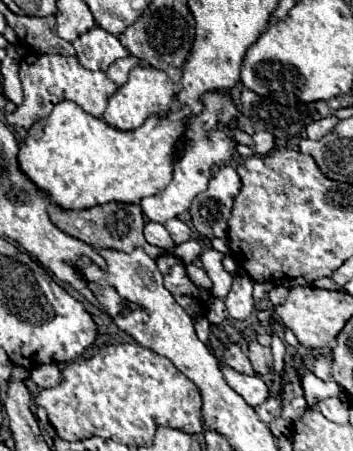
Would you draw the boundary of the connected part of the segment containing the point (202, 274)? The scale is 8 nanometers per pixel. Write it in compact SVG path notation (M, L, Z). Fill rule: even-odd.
M187 264L187 272L189 272L191 280L197 280L197 284L201 284L201 288L209 288L211 290L213 284L209 284L209 276L207 276L207 272L203 268L199 268L195 264Z

